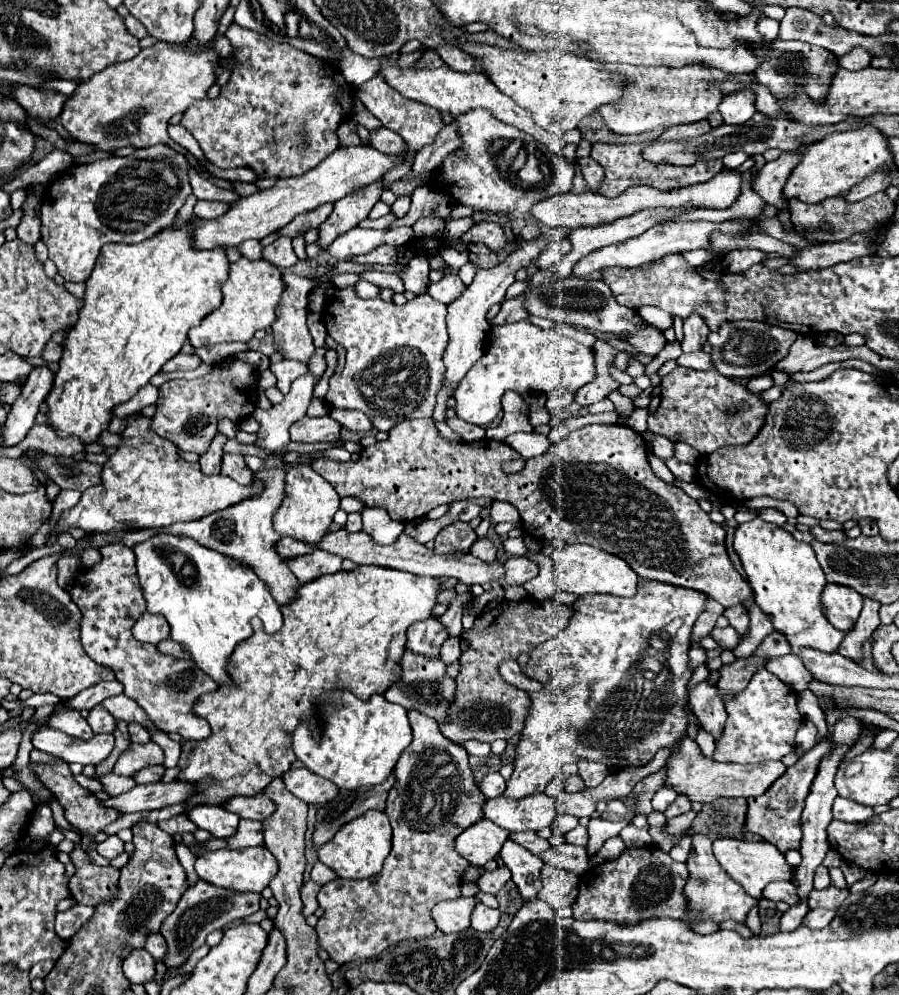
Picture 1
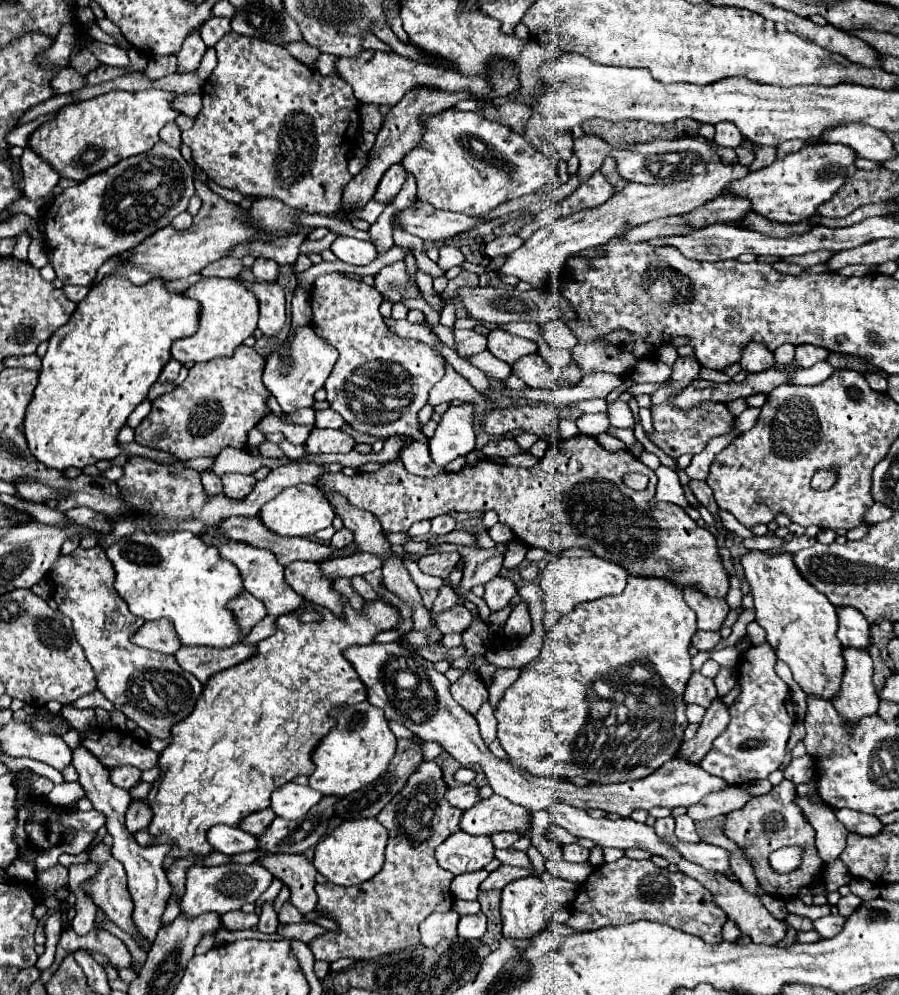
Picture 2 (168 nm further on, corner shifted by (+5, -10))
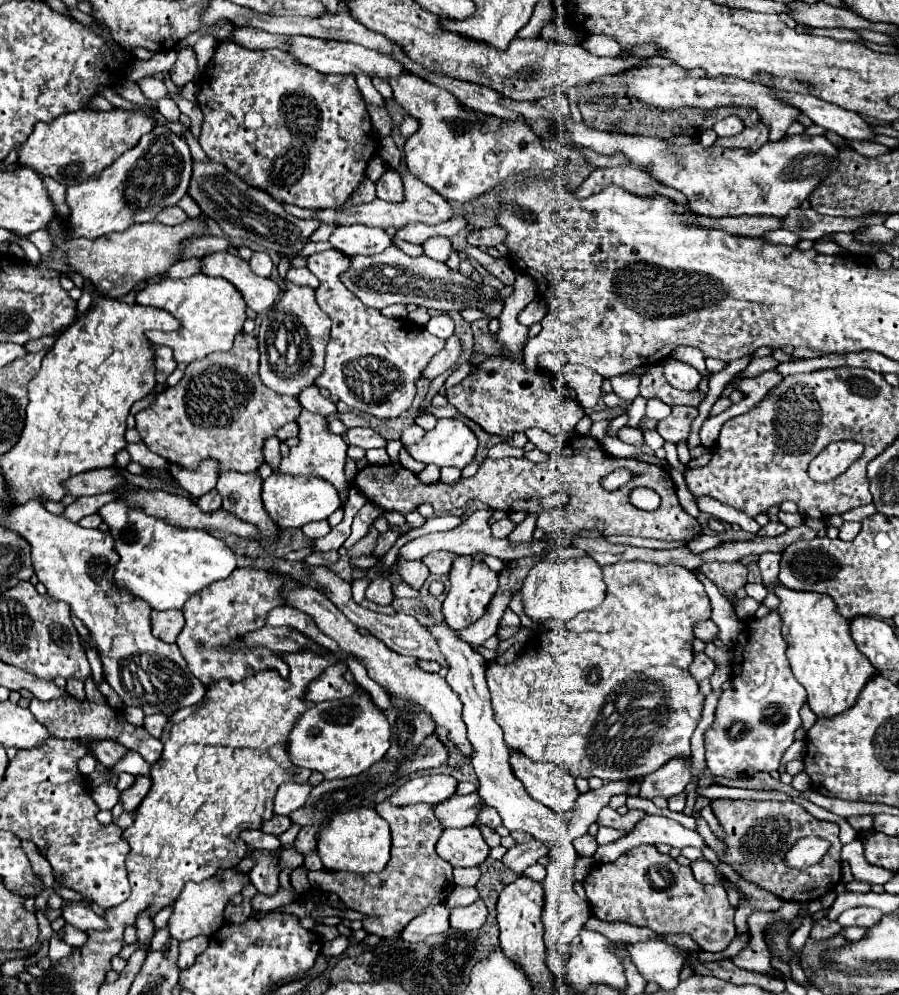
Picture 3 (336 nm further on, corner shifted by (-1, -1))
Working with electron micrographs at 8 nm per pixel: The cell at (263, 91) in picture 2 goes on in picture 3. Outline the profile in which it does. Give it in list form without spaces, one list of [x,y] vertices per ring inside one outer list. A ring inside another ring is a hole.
[[[224,40],[216,46],[216,52],[212,56],[212,62],[208,62],[208,66],[204,68],[204,72],[198,78],[198,106],[204,114],[204,124],[202,124],[202,134],[200,134],[200,146],[206,152],[206,156],[212,162],[224,164],[228,166],[230,172],[238,174],[246,184],[266,190],[272,198],[286,202],[286,204],[294,204],[294,206],[302,206],[302,208],[338,208],[342,206],[348,196],[356,190],[356,186],[360,184],[364,172],[366,172],[366,164],[368,160],[378,152],[378,140],[374,136],[372,130],[372,122],[370,122],[370,114],[366,110],[366,102],[360,94],[360,88],[356,86],[356,76],[348,74],[348,76],[336,76],[336,74],[320,74],[318,70],[300,64],[296,58],[292,58],[292,54],[276,50],[276,48],[268,48],[268,50],[248,50],[240,44],[236,44],[234,40]]]

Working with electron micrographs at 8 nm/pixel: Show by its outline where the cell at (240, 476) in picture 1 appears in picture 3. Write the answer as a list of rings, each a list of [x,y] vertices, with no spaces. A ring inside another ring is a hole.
[[[222,472],[216,488],[222,494],[224,510],[236,514],[246,522],[260,526],[260,530],[264,530],[260,538],[278,534],[278,528],[274,526],[274,522],[262,506],[262,478],[258,472]]]

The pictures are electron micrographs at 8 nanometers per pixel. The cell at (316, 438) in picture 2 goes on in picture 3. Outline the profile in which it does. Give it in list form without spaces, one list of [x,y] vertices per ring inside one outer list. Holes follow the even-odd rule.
[[[348,428],[346,430],[346,440],[348,440],[348,444],[360,446],[364,450],[386,446],[386,440],[380,434],[376,434],[372,428]]]

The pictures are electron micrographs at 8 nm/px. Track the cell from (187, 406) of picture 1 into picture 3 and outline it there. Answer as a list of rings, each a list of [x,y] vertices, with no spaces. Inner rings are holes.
[[[240,332],[230,352],[210,354],[204,360],[188,364],[184,378],[176,386],[166,388],[162,394],[156,396],[156,400],[146,410],[136,414],[136,430],[140,432],[142,442],[152,452],[164,456],[168,462],[180,464],[190,470],[194,470],[198,462],[204,458],[216,458],[220,462],[222,472],[224,470],[236,470],[236,472],[258,470],[258,466],[264,462],[264,456],[262,456],[264,438],[276,434],[276,430],[282,428],[286,422],[298,420],[302,410],[296,398],[276,394],[274,390],[262,384],[258,374],[258,360],[260,360],[258,340],[252,334]]]

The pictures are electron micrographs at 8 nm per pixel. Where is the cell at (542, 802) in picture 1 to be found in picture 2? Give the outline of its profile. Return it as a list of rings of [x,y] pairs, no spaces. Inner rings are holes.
[[[492,795],[466,809],[460,819],[460,831],[470,835],[490,835],[496,831],[524,831],[530,821],[530,811],[518,807],[500,795]]]

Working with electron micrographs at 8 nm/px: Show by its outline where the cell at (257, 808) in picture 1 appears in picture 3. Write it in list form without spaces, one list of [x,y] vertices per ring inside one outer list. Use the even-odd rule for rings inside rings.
[[[274,814],[270,820],[266,820],[264,824],[262,824],[262,830],[264,832],[268,832],[268,834],[282,834],[282,832],[286,832],[288,828],[290,828],[290,818],[288,816],[280,816],[280,814]]]

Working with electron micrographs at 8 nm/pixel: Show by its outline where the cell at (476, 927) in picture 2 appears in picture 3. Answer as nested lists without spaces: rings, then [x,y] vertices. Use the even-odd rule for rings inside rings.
[[[476,900],[474,904],[464,906],[464,908],[452,908],[450,910],[450,926],[460,932],[478,930],[486,922],[486,916],[488,916],[488,910],[486,910],[484,900]]]

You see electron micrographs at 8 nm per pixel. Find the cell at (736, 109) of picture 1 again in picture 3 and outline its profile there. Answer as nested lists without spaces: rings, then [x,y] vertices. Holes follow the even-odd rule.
[[[728,116],[728,118],[714,124],[714,132],[718,136],[734,136],[734,134],[738,134],[742,130],[744,130],[744,124],[742,124],[742,120],[738,116]]]

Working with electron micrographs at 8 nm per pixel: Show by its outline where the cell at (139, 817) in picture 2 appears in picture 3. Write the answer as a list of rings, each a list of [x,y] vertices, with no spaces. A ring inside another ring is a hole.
[[[138,776],[136,782],[134,782],[134,786],[130,786],[128,790],[124,790],[120,794],[120,802],[122,802],[124,810],[130,812],[130,814],[134,814],[138,810],[138,806],[142,804],[142,800],[146,798],[150,786],[152,786],[152,782],[150,782],[148,776]]]

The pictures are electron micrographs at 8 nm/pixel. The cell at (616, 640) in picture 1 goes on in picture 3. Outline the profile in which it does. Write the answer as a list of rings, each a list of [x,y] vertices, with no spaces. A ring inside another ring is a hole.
[[[620,560],[620,562],[604,568],[604,582],[606,582],[606,598],[596,610],[576,614],[572,620],[568,620],[564,624],[562,630],[538,632],[536,644],[534,644],[534,640],[530,640],[526,644],[526,652],[522,658],[518,658],[516,662],[512,662],[508,666],[490,664],[486,670],[486,680],[488,680],[490,694],[492,694],[494,720],[502,726],[504,742],[508,744],[508,748],[520,750],[534,762],[558,764],[560,768],[568,770],[572,776],[582,776],[582,778],[598,776],[602,780],[634,780],[634,778],[644,778],[646,774],[664,766],[664,762],[668,762],[668,758],[674,758],[676,754],[690,754],[690,738],[700,722],[700,706],[704,702],[704,696],[700,696],[700,692],[698,692],[696,680],[688,674],[688,666],[694,662],[694,650],[692,650],[694,630],[692,628],[696,622],[708,620],[712,614],[712,608],[710,608],[708,594],[706,594],[702,582],[696,578],[696,574],[692,570],[688,570],[684,566],[676,566],[676,564],[658,566],[652,562]]]

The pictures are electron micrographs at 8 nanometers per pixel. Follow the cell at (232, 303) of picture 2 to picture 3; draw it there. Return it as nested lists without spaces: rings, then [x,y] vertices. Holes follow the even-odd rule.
[[[196,274],[190,278],[164,278],[138,292],[136,302],[144,306],[164,304],[164,310],[180,318],[182,326],[176,332],[148,332],[148,340],[158,346],[170,346],[176,354],[176,362],[202,360],[212,352],[230,352],[236,334],[242,332],[246,316],[246,300],[232,282],[220,276]]]

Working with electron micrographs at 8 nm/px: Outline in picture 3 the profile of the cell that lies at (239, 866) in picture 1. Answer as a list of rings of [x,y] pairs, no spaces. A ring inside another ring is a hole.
[[[226,868],[226,870],[218,870],[218,874],[214,874],[212,878],[196,884],[196,882],[188,882],[182,890],[182,894],[176,898],[174,902],[174,912],[168,920],[168,928],[170,928],[170,936],[178,938],[178,940],[190,940],[194,936],[210,936],[212,932],[216,932],[222,924],[224,924],[224,910],[230,904],[230,898],[240,894],[244,886],[250,884],[250,876],[246,872],[240,872],[238,868]]]

